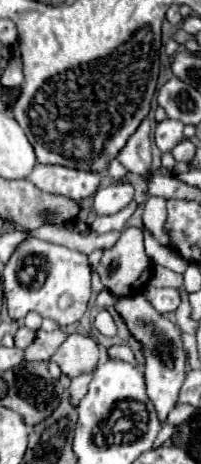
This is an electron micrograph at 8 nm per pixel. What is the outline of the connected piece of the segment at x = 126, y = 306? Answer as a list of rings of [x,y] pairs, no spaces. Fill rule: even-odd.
[[[143,293],[133,297],[121,297],[115,303],[117,313],[125,321],[131,337],[141,343],[143,357],[145,357],[145,385],[147,395],[153,401],[159,419],[165,419],[167,413],[177,405],[177,395],[185,379],[185,349],[181,341],[181,331],[175,323],[171,323],[167,317],[163,317],[151,303],[145,299]]]

